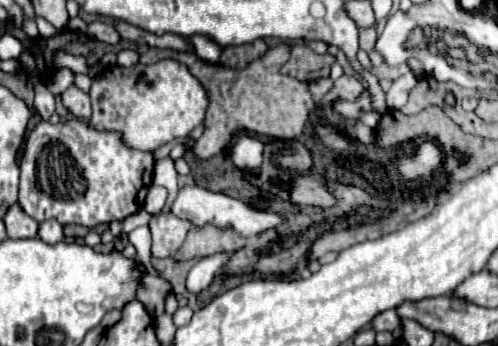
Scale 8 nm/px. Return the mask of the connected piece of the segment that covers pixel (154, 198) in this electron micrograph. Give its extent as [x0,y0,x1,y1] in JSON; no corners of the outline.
[145,185,167,213]

